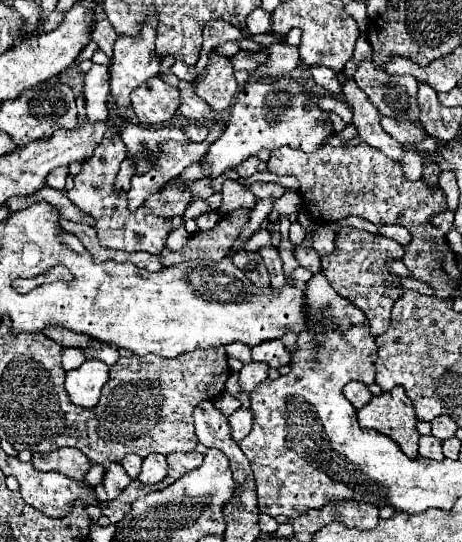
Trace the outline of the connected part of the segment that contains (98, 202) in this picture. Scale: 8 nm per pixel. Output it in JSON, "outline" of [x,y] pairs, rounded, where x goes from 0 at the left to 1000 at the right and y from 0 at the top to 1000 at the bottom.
{"outline":[[[236,238],[223,249],[223,260],[206,271],[201,286],[180,297],[175,315],[162,323],[162,345],[145,356],[145,363],[167,378],[175,389],[206,404],[206,426],[219,456],[253,456],[277,467],[318,463],[318,467],[348,467],[357,459],[361,434],[370,426],[370,411],[357,400],[340,400],[305,378],[297,389],[275,386],[275,360],[249,352],[249,327],[258,319],[262,297],[275,290],[275,271],[262,260],[262,249],[249,238]]]}

